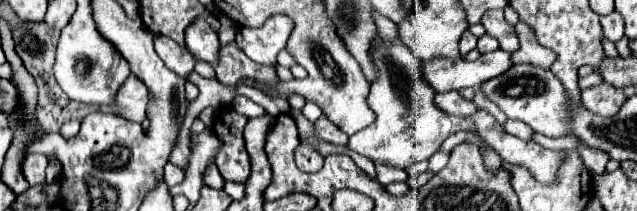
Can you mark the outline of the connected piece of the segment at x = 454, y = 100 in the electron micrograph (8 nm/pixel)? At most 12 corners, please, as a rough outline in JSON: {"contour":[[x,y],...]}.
{"contour":[[458,91],[438,93],[436,105],[448,115],[472,117],[478,107]]}

